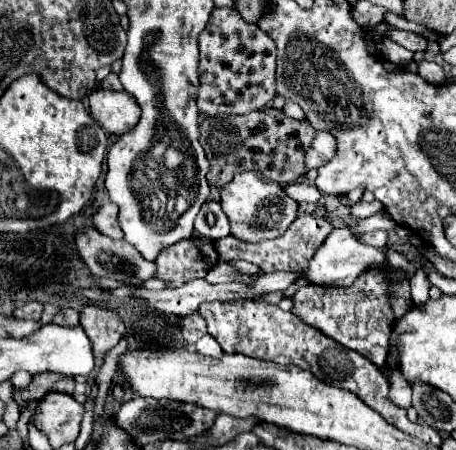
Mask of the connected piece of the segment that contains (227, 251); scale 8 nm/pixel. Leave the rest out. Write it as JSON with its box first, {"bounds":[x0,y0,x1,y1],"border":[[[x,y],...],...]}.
{"bounds":[216,213,334,273],"border":[[[308,213],[298,215],[298,219],[286,229],[284,235],[276,237],[276,239],[268,239],[268,241],[260,241],[260,243],[248,243],[248,241],[240,241],[232,235],[222,237],[216,241],[216,249],[220,253],[222,261],[234,261],[234,259],[244,259],[250,261],[254,265],[258,265],[264,273],[274,273],[274,271],[298,271],[306,267],[306,261],[310,261],[310,257],[316,253],[318,245],[322,245],[322,241],[326,239],[326,235],[332,231],[334,227],[330,225],[328,219],[324,217],[314,217]]]}

